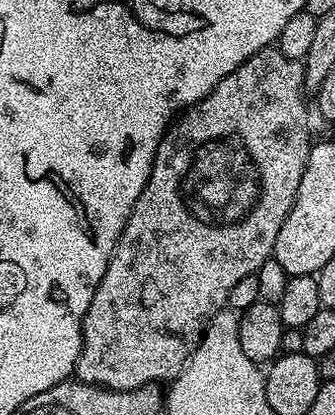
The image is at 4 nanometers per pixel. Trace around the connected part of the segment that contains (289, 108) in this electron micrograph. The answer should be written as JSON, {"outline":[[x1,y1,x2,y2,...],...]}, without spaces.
{"outline":[[269,46,258,50,238,70,226,74,214,90,197,104,190,105,173,119,160,139,158,150,154,154,152,169,148,175,142,194,138,194,138,202,134,202,134,210,130,210,130,218,118,238,112,251,110,262,106,266,106,274,102,274,102,282,98,282,98,290,94,290,94,298,90,302,90,310,84,315,82,330,82,346,76,363,75,379,83,384,95,384,110,390,129,392,145,386,160,386,171,382,179,376,180,371,188,364,194,350,200,347,204,336,204,327,228,303,230,290,240,279,255,276,257,270,268,260,273,259,274,242,278,238,278,230,282,230,282,222,286,222,286,214,294,206,294,198,298,194,298,182,302,182,302,170,306,170,306,158,310,147,308,140,308,112,304,109,304,66,294,58,286,58,280,49]]}

